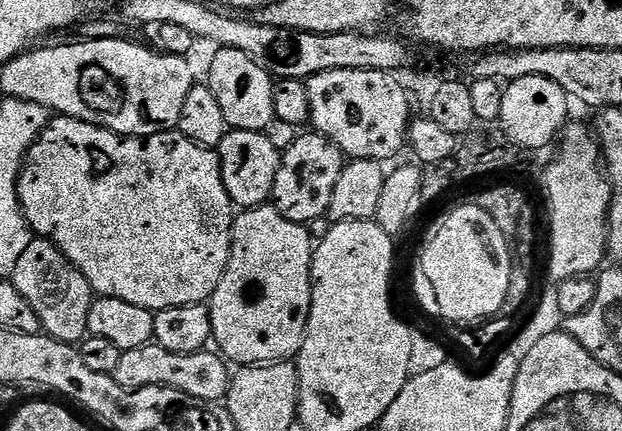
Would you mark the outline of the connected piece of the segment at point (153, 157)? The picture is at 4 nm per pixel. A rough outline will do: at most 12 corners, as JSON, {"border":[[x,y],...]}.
{"border":[[53,117],[16,187],[99,297],[211,299],[234,203],[179,129]]}

